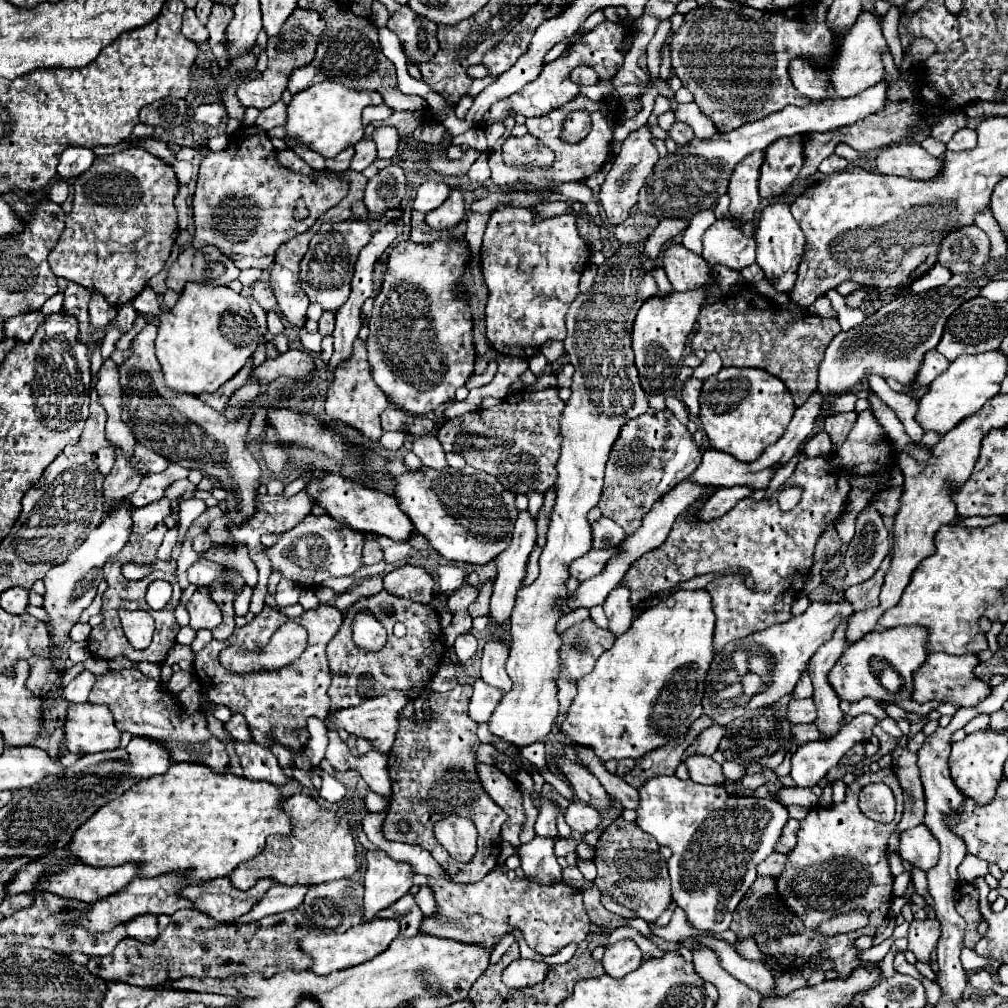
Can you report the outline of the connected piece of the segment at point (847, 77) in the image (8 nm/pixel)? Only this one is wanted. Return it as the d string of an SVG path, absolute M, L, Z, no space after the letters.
M862 12L858 22L848 32L848 36L840 40L838 54L836 54L834 62L828 68L830 84L836 90L838 98L856 96L858 92L878 84L884 78L884 66L882 66L884 48L886 48L886 38L882 36L880 20L874 14L870 14L870 12Z

